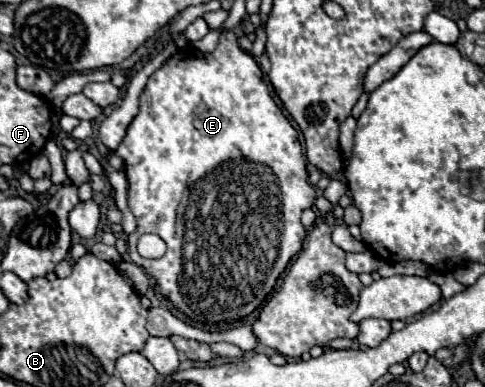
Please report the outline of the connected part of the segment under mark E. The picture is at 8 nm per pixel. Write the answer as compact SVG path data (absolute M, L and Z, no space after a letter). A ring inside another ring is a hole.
M229 30L223 32L217 48L209 54L185 46L153 72L139 96L139 112L127 126L127 134L115 154L125 164L129 210L139 224L127 238L129 256L157 282L159 292L179 312L201 324L231 324L255 312L291 258L303 248L305 228L299 216L305 208L313 206L317 194L307 182L305 156L297 130L271 98L263 72L253 56L239 48L237 36ZM187 144L193 144L191 154L193 160L199 160L199 174L197 170L189 172L185 156ZM209 172L213 172L213 196L205 196L205 204L181 204L181 208L177 208L183 190L189 188L189 184L197 184L201 176L209 176ZM143 232L157 234L165 240L167 254L163 258L147 260L139 256L137 240Z

